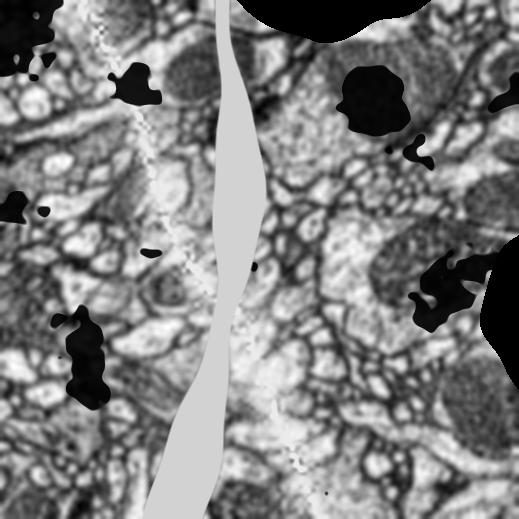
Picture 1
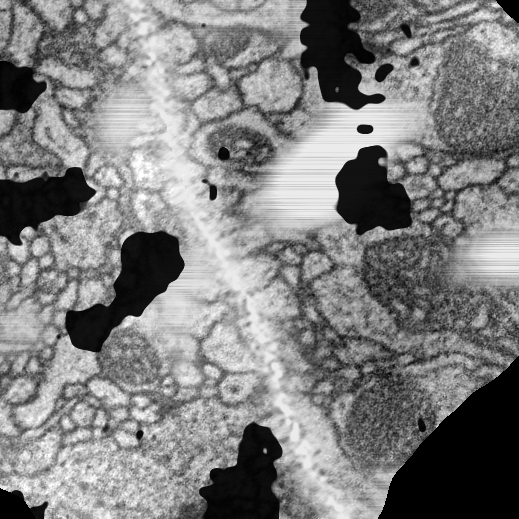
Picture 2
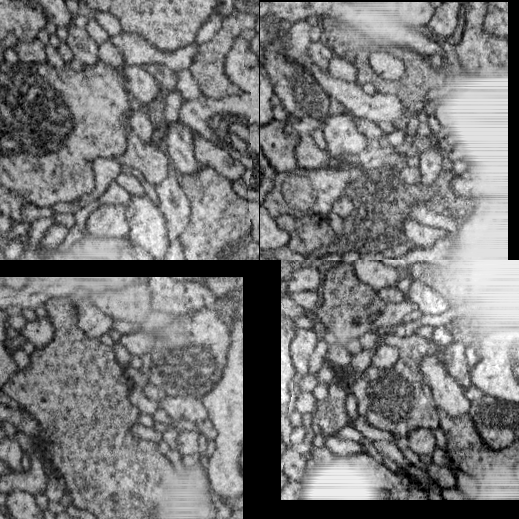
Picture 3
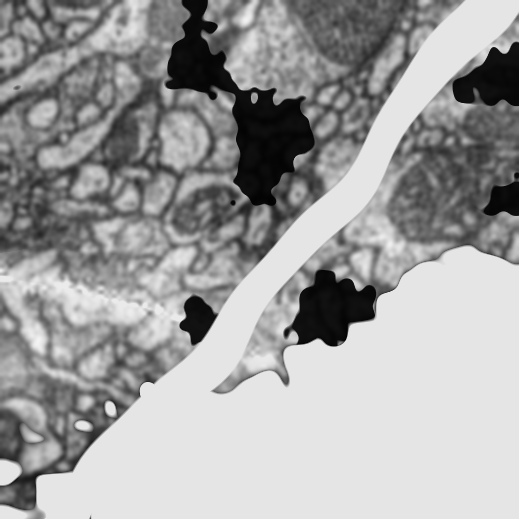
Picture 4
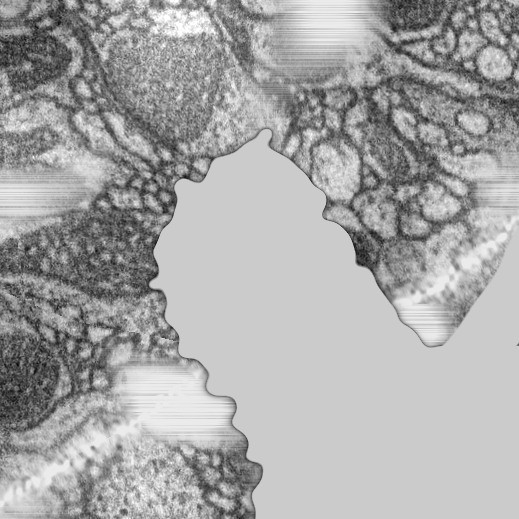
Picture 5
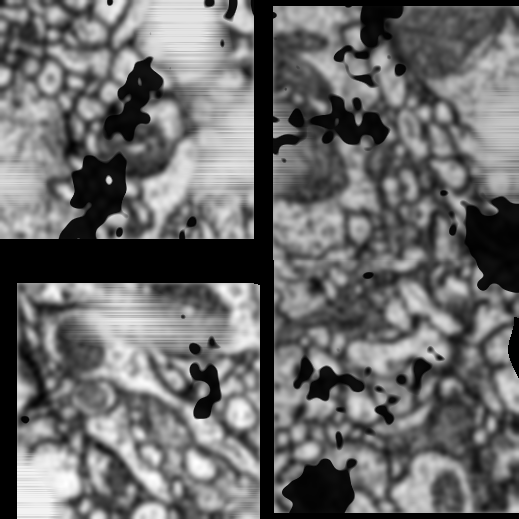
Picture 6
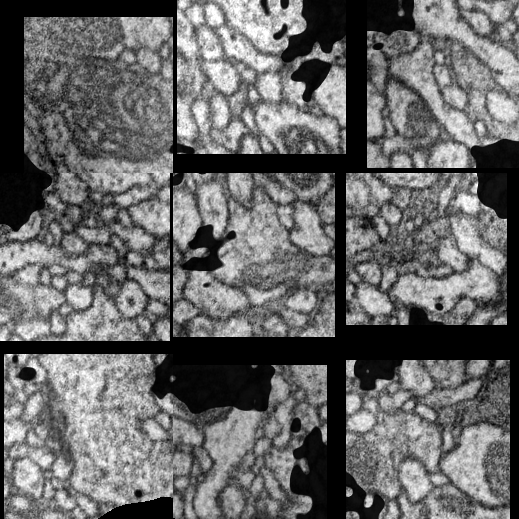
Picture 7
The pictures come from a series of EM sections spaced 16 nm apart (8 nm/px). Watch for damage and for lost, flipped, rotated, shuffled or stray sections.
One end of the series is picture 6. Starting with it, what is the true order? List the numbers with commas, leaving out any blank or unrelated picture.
6, 7, 2, 4, 3, 1, 5

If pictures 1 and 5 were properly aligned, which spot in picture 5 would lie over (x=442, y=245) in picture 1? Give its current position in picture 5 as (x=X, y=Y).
(x=98, y=237)

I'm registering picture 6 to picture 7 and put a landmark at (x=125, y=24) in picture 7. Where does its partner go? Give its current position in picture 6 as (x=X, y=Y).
(x=334, y=86)

